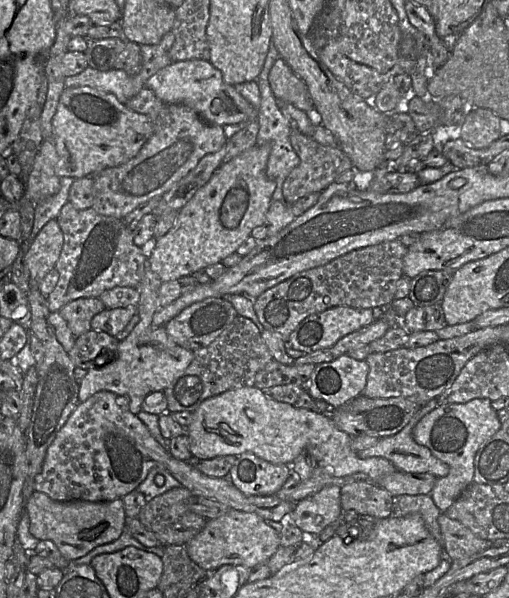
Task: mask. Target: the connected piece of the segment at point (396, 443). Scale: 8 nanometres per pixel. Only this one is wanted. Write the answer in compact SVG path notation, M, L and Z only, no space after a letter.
M433 398L411 418L398 433L380 438L377 444L357 452L361 459L382 457L388 459L397 470L407 473L429 473L442 478L449 472L449 466L436 458L431 451L415 442L412 432L415 425L438 406L438 399Z

